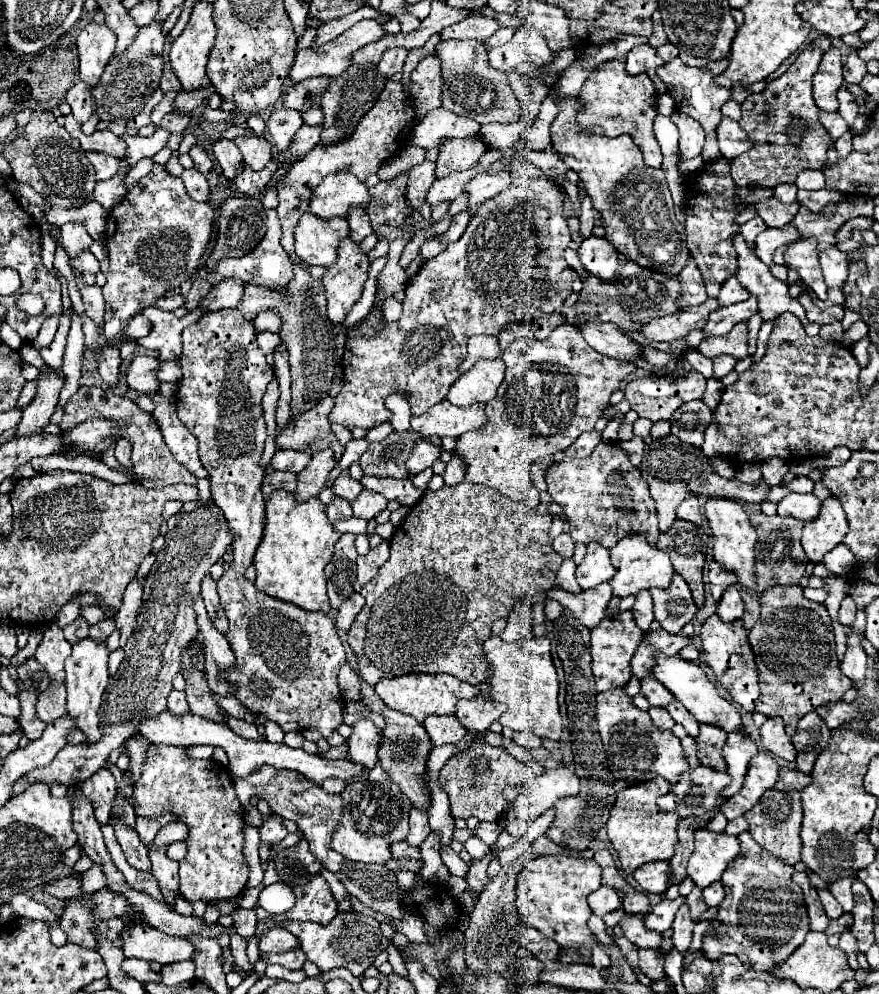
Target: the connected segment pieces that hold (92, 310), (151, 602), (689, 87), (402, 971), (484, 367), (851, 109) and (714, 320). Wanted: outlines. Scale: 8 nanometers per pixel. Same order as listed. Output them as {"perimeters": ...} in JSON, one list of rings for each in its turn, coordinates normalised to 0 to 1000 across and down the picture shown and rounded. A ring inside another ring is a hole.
{"perimeters":[[[[83,272],[85,280],[88,280],[88,290],[92,294],[92,300],[94,300],[94,306],[97,306],[97,312],[99,312],[99,318],[110,326],[110,328],[117,328],[117,316],[119,316],[119,304],[117,304],[117,296],[115,296],[115,290],[110,286],[101,288],[97,286],[94,282],[94,276],[90,272]]],[[[210,505],[206,513],[192,521],[192,535],[188,537],[188,547],[179,555],[179,567],[167,579],[163,590],[163,610],[156,622],[156,632],[147,642],[142,654],[142,664],[135,668],[133,678],[124,684],[117,698],[117,710],[113,714],[117,722],[119,740],[108,748],[76,748],[51,773],[38,775],[31,783],[17,789],[15,799],[28,797],[35,789],[49,787],[53,791],[72,789],[81,791],[97,787],[108,779],[124,759],[154,738],[156,726],[172,722],[190,712],[190,700],[195,696],[197,680],[204,676],[204,658],[217,642],[224,640],[224,618],[217,610],[217,602],[226,600],[226,590],[238,571],[258,555],[265,537],[258,531],[258,523],[249,509],[242,505]]],[[[768,58],[766,62],[759,62],[757,66],[747,68],[747,76],[752,78],[752,82],[759,87],[759,95],[766,97],[768,101],[768,107],[772,113],[779,113],[784,115],[786,119],[795,121],[800,127],[802,127],[802,137],[804,137],[804,145],[802,145],[802,151],[800,151],[800,161],[802,163],[813,163],[820,159],[820,153],[818,153],[818,147],[816,147],[816,137],[813,137],[813,131],[823,119],[820,115],[820,107],[832,99],[832,93],[829,91],[823,91],[818,87],[811,85],[811,78],[820,72],[825,72],[829,66],[827,60],[818,60],[818,62],[811,62],[807,64],[807,68],[786,68],[782,64],[777,64],[772,58]]],[[[443,952],[440,956],[445,956],[445,960],[443,960],[443,968],[445,968],[445,972],[447,972],[449,980],[454,980],[454,982],[463,984],[463,974],[461,974],[461,968],[458,968],[458,964],[456,964],[454,956],[449,956],[449,952]]],[[[547,360],[534,374],[524,376],[511,390],[507,401],[518,408],[536,408],[545,404],[556,404],[563,400],[568,386],[572,384],[575,364],[570,360],[552,362]]],[[[957,87],[952,93],[952,101],[954,101],[954,115],[964,121],[964,125],[970,125],[975,119],[975,109],[977,109],[973,97],[961,87]]],[[[852,300],[852,302],[841,304],[841,306],[825,308],[825,310],[816,312],[813,316],[809,316],[804,328],[800,330],[800,338],[802,338],[802,340],[823,338],[823,336],[827,336],[836,326],[852,322],[859,314],[861,314],[861,304],[859,304],[859,300]]]]}

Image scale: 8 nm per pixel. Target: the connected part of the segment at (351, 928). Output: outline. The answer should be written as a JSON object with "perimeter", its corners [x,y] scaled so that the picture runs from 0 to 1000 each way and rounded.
{"perimeter":[[[386,918],[372,932],[354,930],[354,928],[329,928],[327,936],[340,944],[342,954],[347,956],[349,964],[365,976],[379,976],[379,974],[395,974],[402,982],[413,982],[413,978],[427,970],[427,964],[436,956],[436,942],[431,928],[427,924],[404,920],[404,918]]]}

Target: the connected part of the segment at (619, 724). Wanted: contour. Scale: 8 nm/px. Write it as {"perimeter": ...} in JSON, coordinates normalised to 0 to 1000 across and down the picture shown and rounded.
{"perimeter":[[[700,692],[686,698],[679,698],[679,730],[684,746],[688,751],[693,775],[700,783],[700,793],[711,793],[718,789],[736,787],[745,781],[759,783],[763,789],[770,789],[770,781],[784,775],[784,769],[777,761],[775,744],[763,734],[747,734],[734,714],[727,714],[718,708],[718,700],[709,692]]]}

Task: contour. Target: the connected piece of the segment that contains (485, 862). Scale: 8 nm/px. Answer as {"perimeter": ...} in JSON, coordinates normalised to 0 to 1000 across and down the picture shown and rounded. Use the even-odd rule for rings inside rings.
{"perimeter":[[[556,857],[547,865],[536,865],[534,875],[531,875],[531,887],[534,887],[534,895],[536,897],[543,897],[543,899],[549,897],[552,889],[556,887],[556,883],[554,883],[554,871],[556,871],[556,867],[561,863],[563,863],[561,857]]]}

